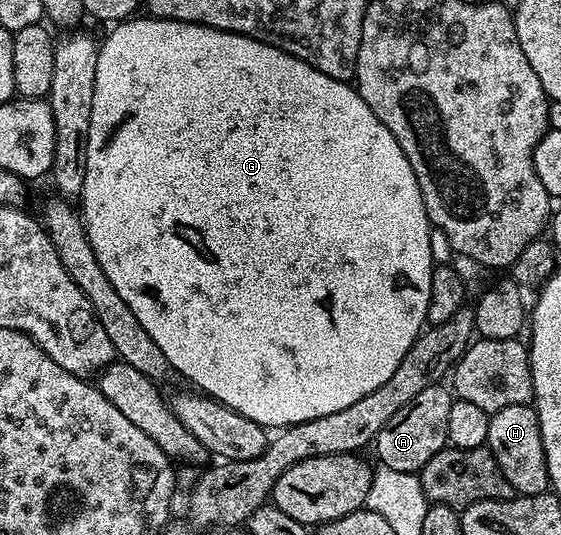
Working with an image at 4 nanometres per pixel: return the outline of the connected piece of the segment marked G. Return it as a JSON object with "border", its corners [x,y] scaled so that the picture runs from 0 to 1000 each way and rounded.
{"border":[[[234,30],[234,32],[230,32],[230,34],[226,34],[226,36],[223,36],[223,37],[219,37],[219,39],[216,39],[216,41],[212,41],[212,43],[209,43],[209,47],[205,47],[205,49],[203,49],[203,50],[201,50],[201,54],[198,54],[198,56],[203,56],[203,58],[200,58],[200,60],[198,60],[198,64],[196,64],[196,65],[193,65],[193,67],[191,67],[191,71],[189,71],[189,73],[185,73],[185,75],[184,75],[184,73],[180,73],[180,79],[178,79],[178,84],[176,84],[176,88],[175,88],[175,110],[173,110],[173,112],[171,112],[171,172],[164,172],[164,224],[157,224],[157,254],[155,254],[155,256],[153,256],[153,320],[152,320],[152,321],[150,321],[150,351],[148,351],[148,353],[146,353],[146,359],[144,359],[144,364],[143,364],[143,379],[144,379],[144,378],[146,378],[146,385],[144,385],[144,383],[143,383],[143,402],[144,402],[144,409],[146,409],[146,411],[148,411],[148,415],[150,415],[150,417],[152,417],[152,424],[153,424],[153,437],[155,437],[155,445],[157,445],[157,449],[159,449],[159,450],[160,450],[160,452],[162,452],[162,460],[164,460],[164,471],[168,471],[168,473],[169,473],[169,479],[171,479],[171,486],[175,486],[175,488],[176,488],[176,493],[178,493],[178,501],[182,501],[182,503],[184,503],[184,505],[185,505],[185,512],[187,512],[187,514],[189,514],[189,516],[193,516],[193,523],[196,523],[196,525],[198,525],[198,527],[200,527],[200,536],[201,536],[201,538],[207,538],[207,546],[209,546],[209,548],[210,548],[210,551],[212,551],[212,553],[214,553],[214,561],[221,561],[221,568],[228,568],[228,576],[235,576],[235,591],[242,591],[242,598],[250,598],[250,613],[257,613],[257,621],[264,621],[264,628],[271,628],[271,636],[278,636],[278,650],[285,650],[285,658],[292,658],[292,665],[299,665],[299,680],[301,680],[301,682],[303,682],[303,690],[305,690],[305,693],[308,693],[308,697],[310,697],[310,699],[312,699],[312,701],[316,701],[316,699],[326,699],[326,703],[328,703],[328,705],[332,705],[332,707],[333,707],[333,710],[335,710],[335,712],[339,712],[339,714],[340,714],[340,718],[342,718],[342,720],[346,720],[346,721],[340,721],[340,723],[346,723],[346,725],[351,725],[351,727],[353,727],[353,729],[355,729],[355,731],[358,731],[358,735],[362,735],[362,736],[365,736],[365,738],[369,738],[369,740],[373,740],[373,742],[376,742],[376,744],[381,744],[381,746],[385,746],[385,748],[387,748],[387,750],[389,750],[389,751],[394,751],[394,753],[396,753],[396,757],[398,757],[398,759],[405,759],[405,761],[406,761],[406,763],[408,763],[408,764],[410,764],[410,766],[419,766],[419,768],[421,768],[421,770],[422,770],[422,774],[426,774],[426,776],[428,776],[428,778],[435,778],[435,779],[437,779],[437,781],[440,781],[440,783],[442,783],[442,785],[449,785],[449,787],[451,787],[451,789],[455,789],[455,791],[456,791],[456,793],[463,793],[463,794],[465,794],[465,796],[472,796],[472,798],[476,798],[476,800],[487,800],[487,796],[496,796],[496,798],[488,798],[488,800],[515,800],[515,798],[520,798],[520,796],[526,796],[526,794],[528,794],[528,793],[535,793],[535,791],[537,791],[537,789],[540,789],[540,787],[542,787],[542,785],[563,785],[563,783],[565,783],[565,781],[569,781],[569,779],[570,779],[570,778],[585,778],[585,776],[586,776],[586,774],[590,774],[590,772],[592,772],[592,770],[606,770],[606,763],[620,763],[620,761],[622,761],[622,759],[626,759],[626,757],[627,757],[627,755],[635,755],[635,748],[649,748],[649,740],[656,740],[656,738],[658,738],[658,736],[661,736],[661,735],[663,735],[663,733],[670,733],[670,725],[677,725],[677,723],[679,723],[679,721],[681,721],[681,720],[683,720],[683,718],[684,718],[684,710],[692,710],[692,703],[699,703],[699,695],[706,695],[706,688],[713,688],[713,673],[720,673],[720,665],[727,665],[727,650],[734,650],[734,643],[736,643],[736,641],[738,641],[738,637],[742,637],[742,634],[745,634],[745,626],[747,626],[747,624],[750,624],[750,622],[752,622],[752,619],[754,619],[754,615],[756,615],[756,611],[758,611],[758,609],[759,609],[759,607],[761,607],[761,600],[759,600],[759,585],[761,585],[761,583],[763,583],[763,561],[765,561],[765,559],[766,559],[766,555],[768,555],[768,553],[770,553],[770,508],[772,508],[772,507],[774,507],[774,501],[775,501],[775,495],[777,495],[777,484],[774,484],[774,460],[772,460],[772,456],[770,456],[770,454],[766,454],[766,436],[770,436],[770,424],[768,424],[768,419],[766,419],[766,406],[765,406],[765,404],[763,404],[763,396],[761,396],[761,394],[759,394],[759,383],[758,383],[758,381],[756,381],[756,366],[754,366],[754,364],[752,364],[752,361],[750,361],[750,359],[749,359],[749,344],[747,344],[747,342],[745,342],[745,338],[743,338],[743,336],[742,336],[742,321],[734,321],[734,307],[727,307],[727,292],[720,292],[720,284],[718,284],[718,282],[717,282],[717,279],[715,279],[715,277],[713,277],[713,269],[706,269],[706,254],[699,254],[699,247],[692,247],[692,239],[684,239],[684,232],[683,232],[683,230],[681,230],[681,226],[679,226],[679,224],[677,224],[677,222],[674,222],[674,219],[672,219],[672,217],[670,217],[670,209],[663,209],[663,202],[656,202],[656,194],[649,194],[649,187],[647,187],[647,185],[645,185],[645,183],[643,183],[643,179],[640,179],[640,176],[638,176],[638,172],[636,172],[636,166],[633,166],[633,163],[631,163],[631,161],[629,161],[629,159],[626,159],[626,155],[624,155],[624,153],[608,153],[608,151],[606,151],[606,150],[592,150],[592,142],[578,142],[578,135],[563,135],[563,127],[556,127],[556,120],[542,120],[542,112],[535,112],[535,110],[533,110],[533,108],[529,108],[529,107],[528,107],[528,105],[520,105],[520,103],[519,103],[519,101],[515,101],[515,99],[513,99],[513,97],[506,97],[506,95],[504,95],[504,93],[501,93],[501,92],[499,92],[499,90],[492,90],[492,88],[490,88],[490,86],[487,86],[487,84],[485,84],[485,82],[471,82],[471,80],[469,80],[469,79],[465,79],[465,77],[463,77],[463,75],[456,75],[456,73],[455,73],[455,71],[444,71],[444,69],[442,69],[442,67],[435,67],[435,65],[433,65],[433,64],[422,64],[422,62],[421,62],[421,60],[399,60],[399,58],[398,58],[398,56],[387,56],[387,54],[385,54],[385,52],[378,52],[378,50],[376,50],[376,49],[365,49],[365,47],[364,47],[364,45],[349,45],[349,43],[348,43],[348,41],[323,41],[323,39],[321,39],[321,37],[299,37],[299,36],[298,36],[298,34],[278,34],[278,32],[273,32],[273,30],[258,30],[258,32],[260,32],[260,34],[246,34],[246,32],[248,32],[248,30]]]}

